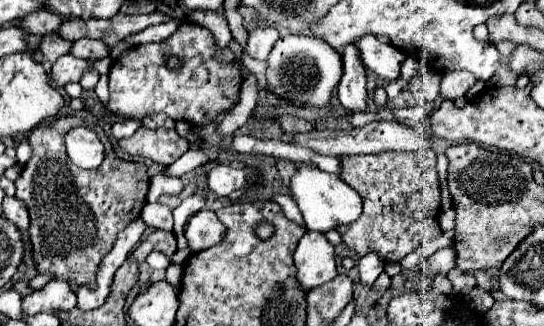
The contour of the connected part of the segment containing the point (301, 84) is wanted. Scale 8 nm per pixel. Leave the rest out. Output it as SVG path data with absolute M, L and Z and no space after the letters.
M283 33L267 57L267 89L285 101L323 109L329 105L331 93L343 75L341 55L323 39L311 35Z

